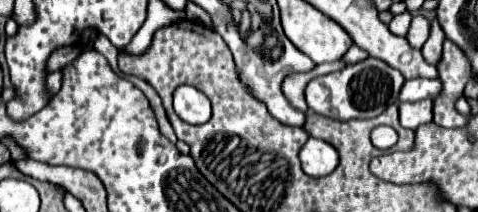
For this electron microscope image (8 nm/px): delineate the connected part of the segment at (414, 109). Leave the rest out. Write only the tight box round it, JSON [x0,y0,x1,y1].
[399,99,433,129]

